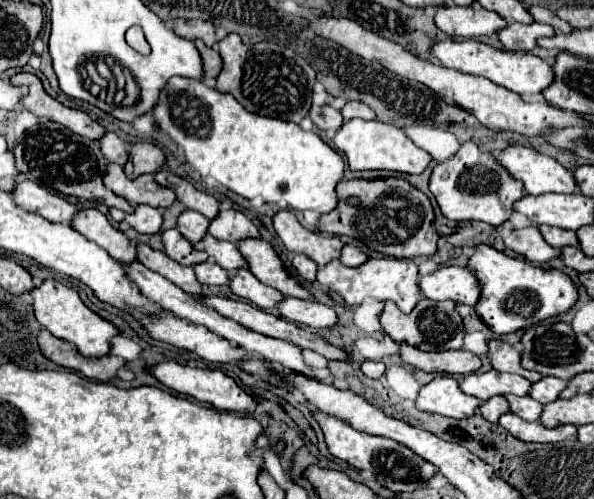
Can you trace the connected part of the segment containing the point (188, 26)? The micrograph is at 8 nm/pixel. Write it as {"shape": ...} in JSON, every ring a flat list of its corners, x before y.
{"shape":[[177,19,175,21,175,33,179,37,185,37,185,39,201,39,207,47,215,47,217,39,215,39,215,27,207,21,183,21,183,19]]}

